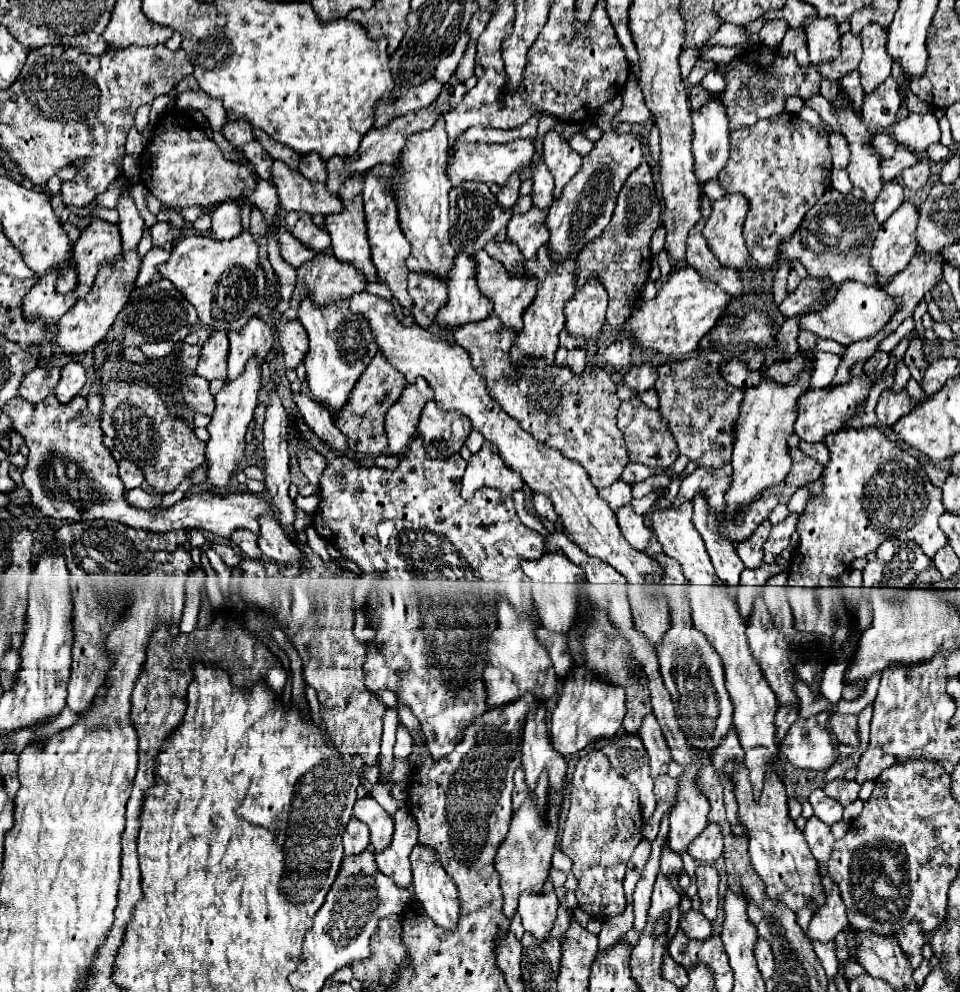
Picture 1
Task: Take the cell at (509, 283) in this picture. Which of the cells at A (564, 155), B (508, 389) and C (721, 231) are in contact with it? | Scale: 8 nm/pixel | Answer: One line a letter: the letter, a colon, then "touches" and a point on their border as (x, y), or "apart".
A: apart
B: touches (503, 323)
C: apart

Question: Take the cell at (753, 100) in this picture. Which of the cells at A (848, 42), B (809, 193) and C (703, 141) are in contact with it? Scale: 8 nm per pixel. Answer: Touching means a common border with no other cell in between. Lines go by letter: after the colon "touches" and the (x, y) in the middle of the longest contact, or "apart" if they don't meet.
A: touches (819, 72)
B: touches (756, 122)
C: touches (726, 111)

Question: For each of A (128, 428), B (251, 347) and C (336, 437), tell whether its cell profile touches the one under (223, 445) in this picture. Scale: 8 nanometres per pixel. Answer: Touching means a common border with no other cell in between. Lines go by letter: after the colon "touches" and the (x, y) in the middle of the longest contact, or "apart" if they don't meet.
A: touches (204, 452)
B: touches (244, 366)
C: apart

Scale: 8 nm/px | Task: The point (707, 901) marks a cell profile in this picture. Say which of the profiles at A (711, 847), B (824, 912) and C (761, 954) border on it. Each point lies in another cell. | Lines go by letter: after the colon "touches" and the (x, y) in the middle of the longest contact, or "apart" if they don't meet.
A: touches (706, 862)
B: apart
C: apart

